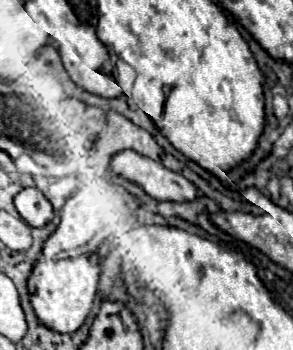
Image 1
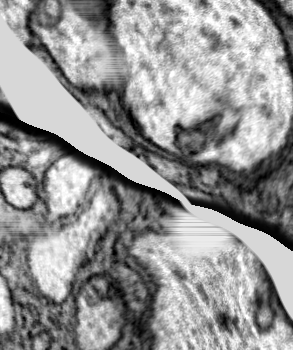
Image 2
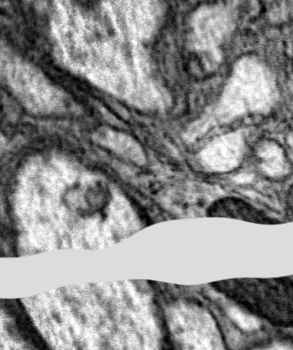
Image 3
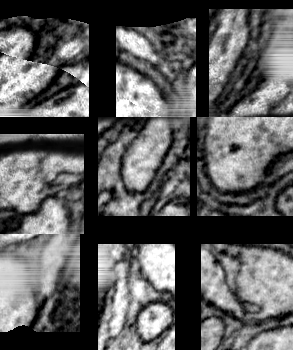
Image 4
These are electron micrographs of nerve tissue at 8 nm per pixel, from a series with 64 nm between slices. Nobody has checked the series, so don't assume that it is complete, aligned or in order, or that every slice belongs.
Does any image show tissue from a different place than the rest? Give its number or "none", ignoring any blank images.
none

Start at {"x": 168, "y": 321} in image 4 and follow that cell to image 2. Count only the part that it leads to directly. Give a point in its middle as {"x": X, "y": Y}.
{"x": 17, "y": 184}

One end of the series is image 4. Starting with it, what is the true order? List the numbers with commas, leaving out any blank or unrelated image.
4, 1, 3, 2

